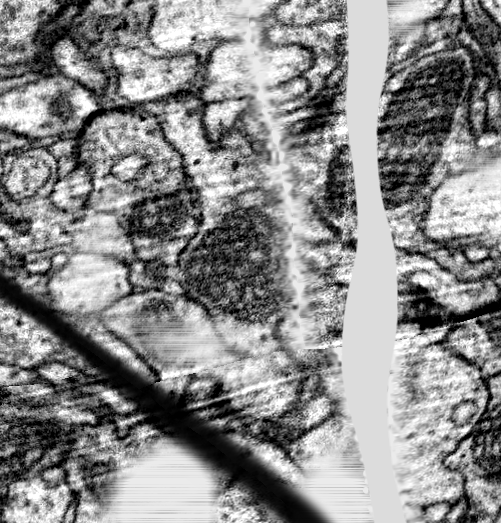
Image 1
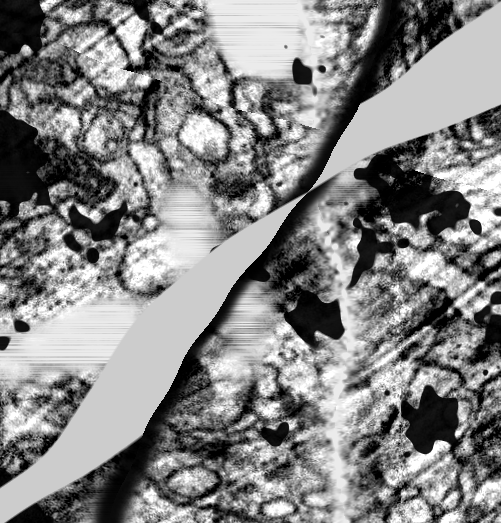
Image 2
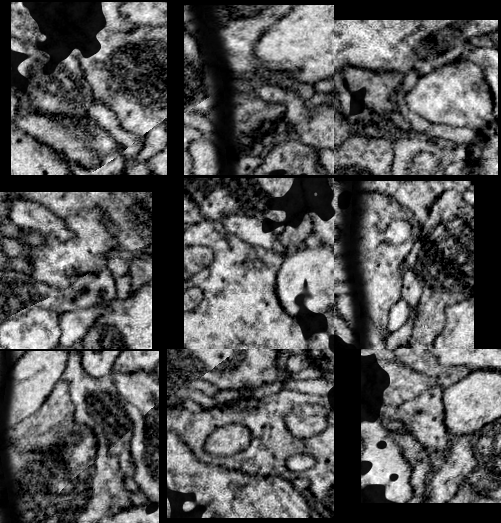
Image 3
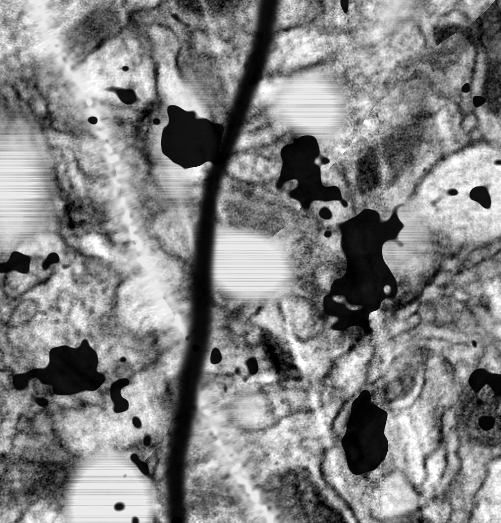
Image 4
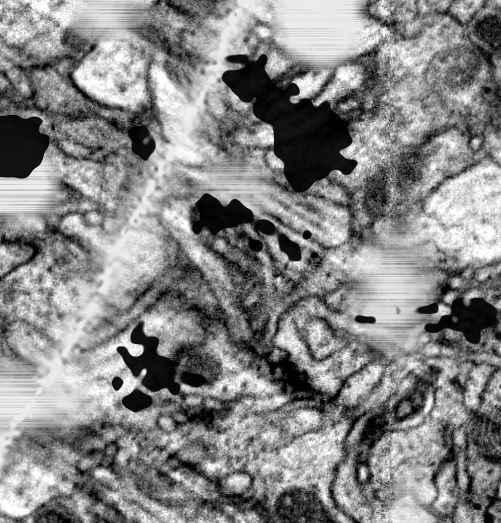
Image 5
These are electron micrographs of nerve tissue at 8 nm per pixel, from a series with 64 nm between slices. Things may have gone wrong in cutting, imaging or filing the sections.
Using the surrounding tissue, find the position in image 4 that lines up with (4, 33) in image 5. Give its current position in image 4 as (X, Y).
(18, 52)

